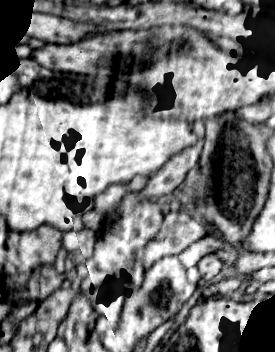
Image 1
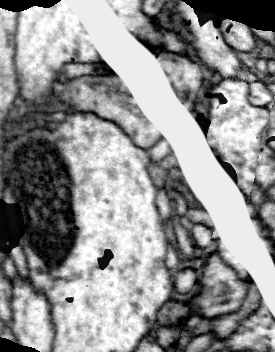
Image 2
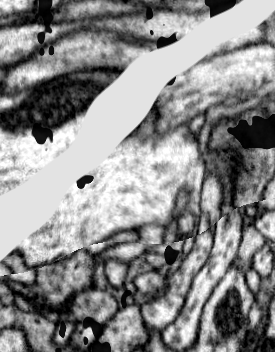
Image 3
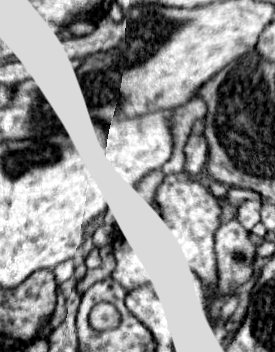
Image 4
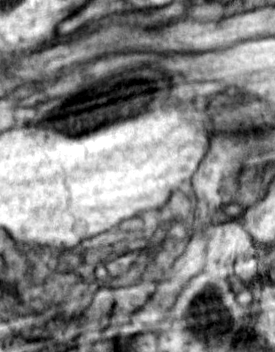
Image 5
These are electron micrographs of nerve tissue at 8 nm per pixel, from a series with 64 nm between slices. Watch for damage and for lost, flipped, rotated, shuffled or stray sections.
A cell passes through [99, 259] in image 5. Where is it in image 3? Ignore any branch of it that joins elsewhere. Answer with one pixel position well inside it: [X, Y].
[115, 269]

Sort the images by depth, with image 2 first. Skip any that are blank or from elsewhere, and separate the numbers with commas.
2, 5, 3, 1, 4

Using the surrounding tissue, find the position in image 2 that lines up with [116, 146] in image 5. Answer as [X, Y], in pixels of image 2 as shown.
[92, 205]

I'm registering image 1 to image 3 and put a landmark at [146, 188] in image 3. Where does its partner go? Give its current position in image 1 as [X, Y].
[136, 158]

